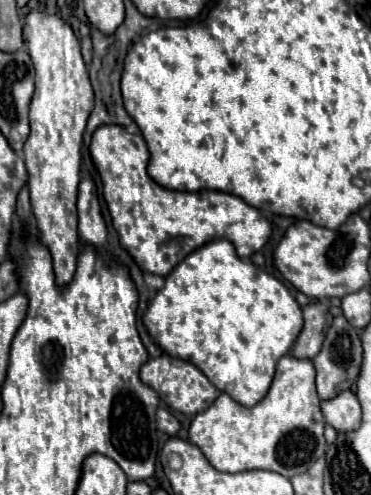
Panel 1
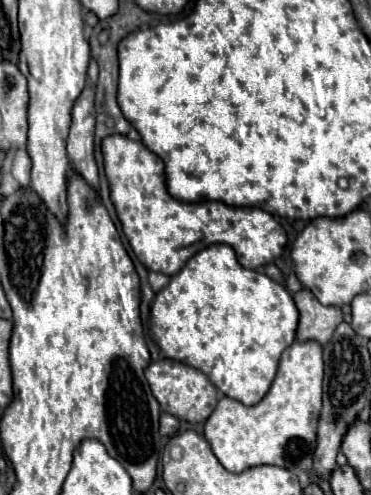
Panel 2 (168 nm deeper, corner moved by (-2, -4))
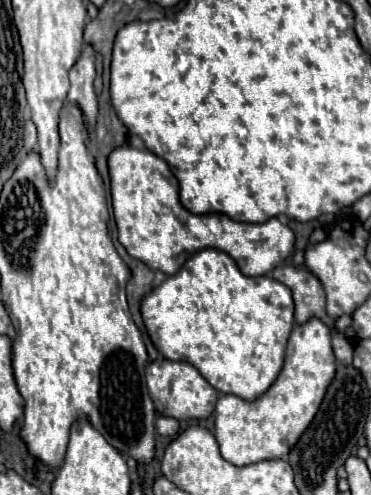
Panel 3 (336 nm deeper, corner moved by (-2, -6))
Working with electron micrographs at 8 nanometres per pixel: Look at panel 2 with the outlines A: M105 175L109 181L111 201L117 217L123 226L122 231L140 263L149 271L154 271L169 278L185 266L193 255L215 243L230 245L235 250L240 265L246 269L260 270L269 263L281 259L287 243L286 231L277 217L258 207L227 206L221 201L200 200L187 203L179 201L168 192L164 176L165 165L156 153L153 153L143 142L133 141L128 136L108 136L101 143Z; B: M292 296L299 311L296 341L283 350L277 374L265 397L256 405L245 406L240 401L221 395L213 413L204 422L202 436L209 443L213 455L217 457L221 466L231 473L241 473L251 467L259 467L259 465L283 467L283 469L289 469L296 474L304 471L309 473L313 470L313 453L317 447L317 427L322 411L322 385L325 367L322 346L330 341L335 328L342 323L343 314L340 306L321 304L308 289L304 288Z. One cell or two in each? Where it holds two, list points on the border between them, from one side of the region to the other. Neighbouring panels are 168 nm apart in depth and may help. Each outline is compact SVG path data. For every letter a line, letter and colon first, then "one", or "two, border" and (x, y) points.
A: one
B: two, border (296, 340), (314, 340), (322, 345)

